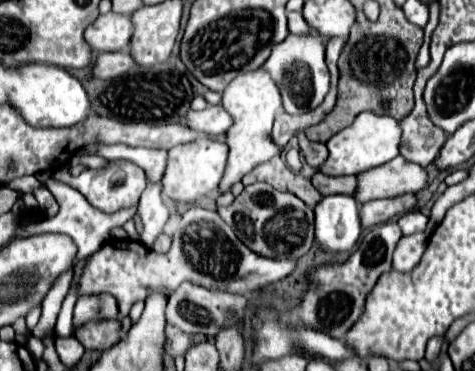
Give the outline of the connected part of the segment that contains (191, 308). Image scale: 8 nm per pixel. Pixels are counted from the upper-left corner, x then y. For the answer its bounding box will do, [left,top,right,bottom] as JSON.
[165,282,247,336]

